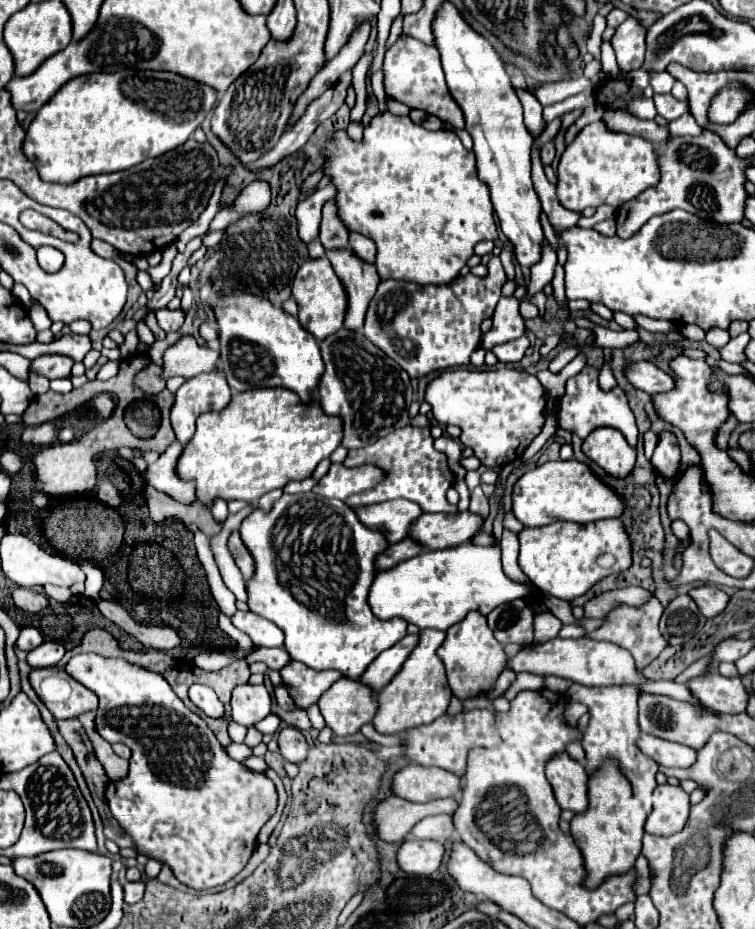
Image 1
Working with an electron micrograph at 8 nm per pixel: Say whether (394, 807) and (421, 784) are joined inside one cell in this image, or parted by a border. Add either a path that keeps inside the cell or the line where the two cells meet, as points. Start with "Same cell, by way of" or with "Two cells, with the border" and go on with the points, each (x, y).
Two cells, with the border (394, 795), (416, 803), (425, 803), (448, 797), (459, 798)

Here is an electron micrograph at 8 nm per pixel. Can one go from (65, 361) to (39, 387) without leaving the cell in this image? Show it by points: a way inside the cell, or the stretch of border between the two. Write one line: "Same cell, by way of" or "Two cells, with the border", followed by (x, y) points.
Two cells, with the border (31, 367), (34, 371), (36, 371), (36, 373), (39, 373), (40, 375), (47, 377), (51, 381)

